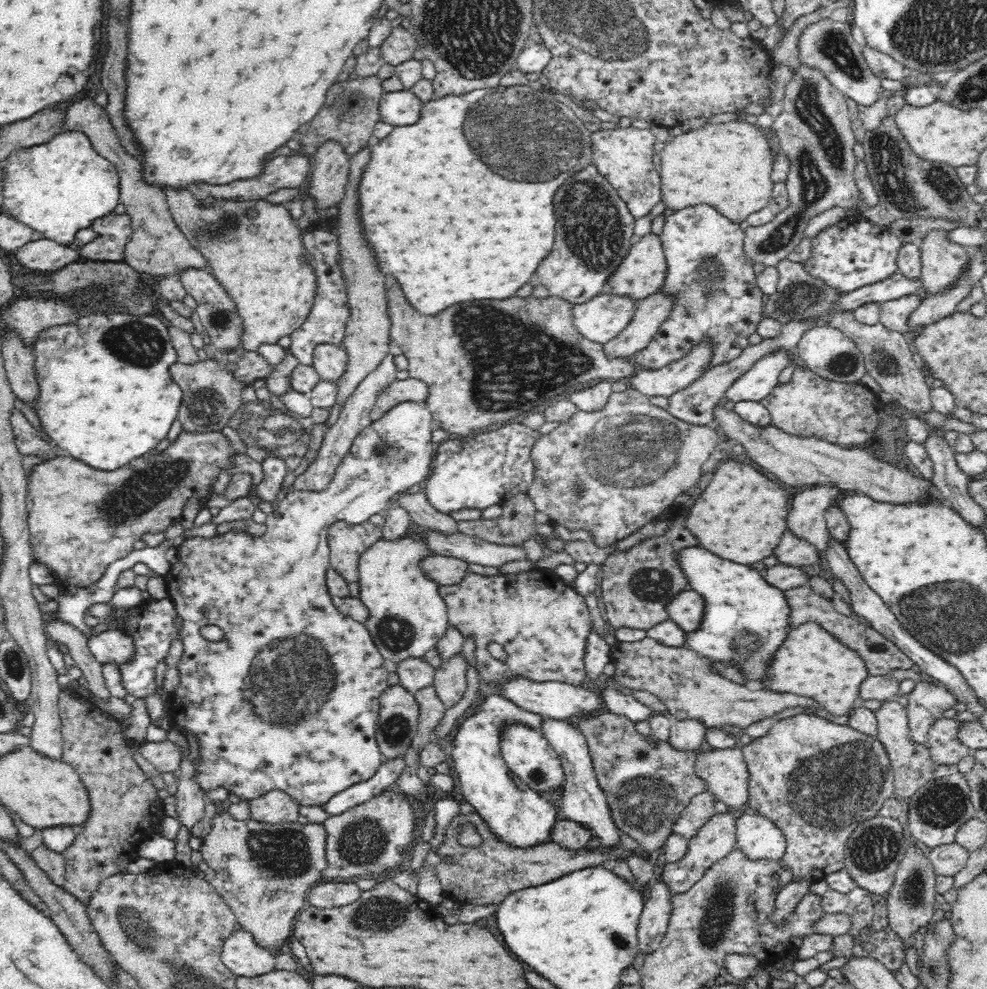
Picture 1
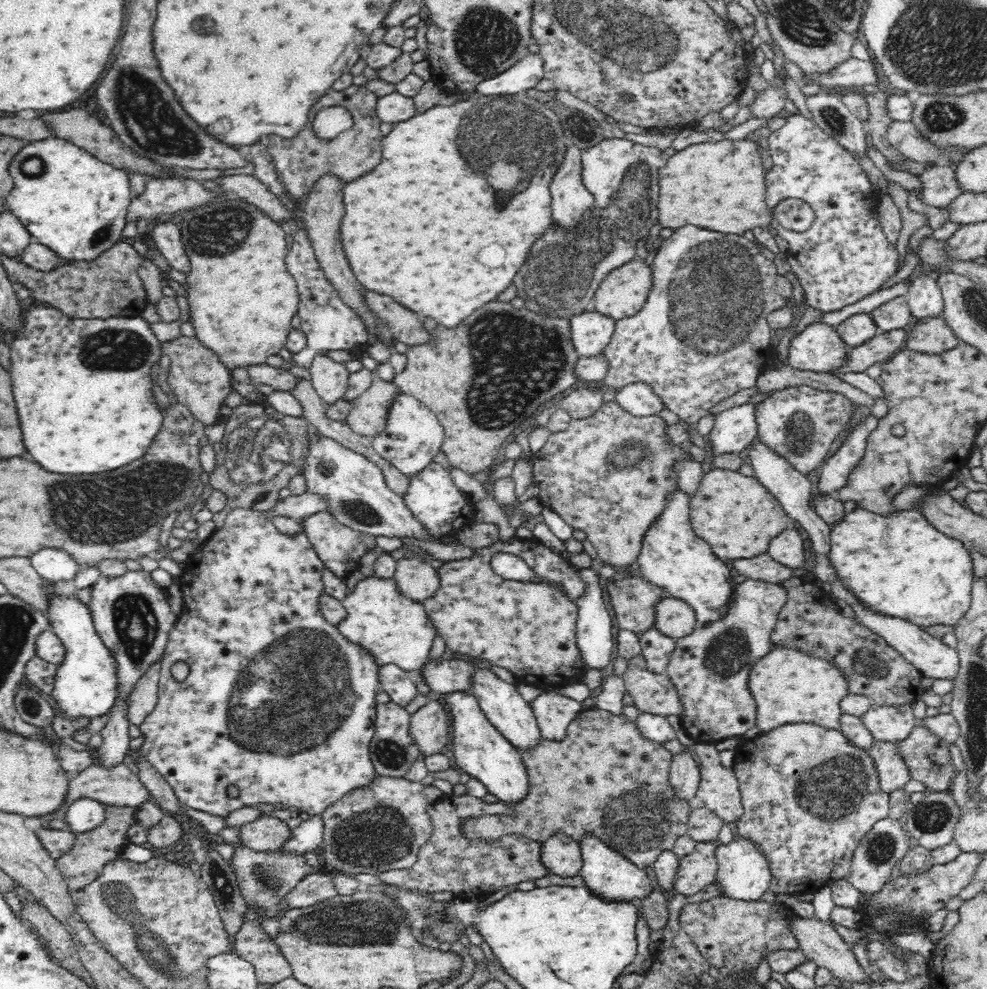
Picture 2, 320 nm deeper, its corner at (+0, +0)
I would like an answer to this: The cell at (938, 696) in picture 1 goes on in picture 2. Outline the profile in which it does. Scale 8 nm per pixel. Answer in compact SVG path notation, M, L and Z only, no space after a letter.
M876 741L869 754L874 759L881 787L887 793L902 789L910 782L910 767L901 755L899 742Z

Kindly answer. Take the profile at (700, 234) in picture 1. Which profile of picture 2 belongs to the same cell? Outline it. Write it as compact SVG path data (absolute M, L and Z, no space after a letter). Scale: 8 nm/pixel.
M686 224L686 226L676 228L673 231L668 238L661 242L661 246L656 252L654 260L652 260L652 290L650 290L644 306L636 314L618 319L615 322L615 332L611 342L602 352L606 354L608 363L610 363L603 382L605 388L619 389L631 382L644 381L652 385L654 391L662 397L665 408L677 414L680 419L696 424L700 418L708 414L707 412L712 406L724 398L730 397L742 389L752 388L757 384L757 376L766 370L767 362L773 352L770 345L771 329L766 322L766 317L771 312L786 307L786 298L775 290L775 280L779 276L775 264L765 258L759 247L744 238L743 235L726 235L713 229L698 228L692 224Z

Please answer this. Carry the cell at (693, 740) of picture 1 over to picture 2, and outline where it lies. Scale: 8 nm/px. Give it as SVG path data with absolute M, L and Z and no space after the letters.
M682 750L682 752L672 754L668 777L678 796L682 799L696 801L695 792L700 775L692 750Z

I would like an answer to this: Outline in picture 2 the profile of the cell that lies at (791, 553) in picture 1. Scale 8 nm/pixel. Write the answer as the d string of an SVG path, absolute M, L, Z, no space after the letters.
M768 552L758 554L754 558L734 560L732 566L748 579L765 580L769 583L782 583L796 576L794 568L774 560Z

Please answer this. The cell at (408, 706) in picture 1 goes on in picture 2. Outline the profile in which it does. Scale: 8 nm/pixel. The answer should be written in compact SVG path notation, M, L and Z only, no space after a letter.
M394 702L377 704L377 721L373 740L369 750L373 765L378 775L404 777L421 754L418 744L410 733L411 715L404 707Z

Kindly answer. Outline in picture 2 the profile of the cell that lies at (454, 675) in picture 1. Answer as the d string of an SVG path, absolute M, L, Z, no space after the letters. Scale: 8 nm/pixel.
M430 700L411 715L410 733L422 754L438 754L448 744L450 717L438 700Z

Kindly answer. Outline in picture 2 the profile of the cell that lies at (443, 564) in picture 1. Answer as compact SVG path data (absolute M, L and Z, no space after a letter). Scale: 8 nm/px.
M428 557L401 558L397 560L394 579L398 581L398 587L405 592L410 599L424 602L434 596L440 588L440 575L438 569L428 563Z

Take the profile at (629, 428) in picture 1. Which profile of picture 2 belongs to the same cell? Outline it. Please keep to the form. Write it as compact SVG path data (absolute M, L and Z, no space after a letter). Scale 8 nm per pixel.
M608 400L605 402L592 416L583 419L571 419L569 427L560 432L553 432L548 435L546 442L530 456L530 465L533 473L533 482L538 485L539 501L544 507L549 507L556 512L564 522L572 528L574 532L582 531L587 536L587 539L592 542L592 546L596 549L598 562L609 564L612 566L626 567L630 566L637 560L637 556L641 551L643 539L646 532L653 526L654 521L666 510L666 504L669 503L670 496L678 491L678 472L674 470L674 464L682 464L682 462L690 462L693 460L692 455L686 448L688 444L676 444L666 430L668 430L666 420L659 413L654 413L646 416L636 416L625 411L621 404L616 400Z

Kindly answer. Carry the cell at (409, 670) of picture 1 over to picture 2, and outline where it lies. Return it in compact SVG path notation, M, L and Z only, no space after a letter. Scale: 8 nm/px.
M397 664L381 665L381 689L390 696L392 702L402 707L406 707L418 695L416 684L410 680L408 671Z

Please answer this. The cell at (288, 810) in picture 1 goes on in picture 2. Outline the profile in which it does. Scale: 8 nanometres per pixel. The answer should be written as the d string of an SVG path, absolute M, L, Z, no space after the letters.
M270 815L260 816L239 830L242 843L254 850L282 849L290 834L284 820Z

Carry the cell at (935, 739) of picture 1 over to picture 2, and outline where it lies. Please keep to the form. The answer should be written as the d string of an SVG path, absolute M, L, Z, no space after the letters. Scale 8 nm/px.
M917 724L910 732L911 734L901 745L901 755L906 759L910 767L910 776L914 780L923 782L928 791L946 791L952 784L952 776L958 772L952 762L952 754L948 750L948 743L940 739L934 731L930 731L928 725Z

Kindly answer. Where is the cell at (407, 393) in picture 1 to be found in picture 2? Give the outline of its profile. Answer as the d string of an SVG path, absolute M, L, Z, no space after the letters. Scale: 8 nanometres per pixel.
M375 376L372 384L351 402L353 409L346 418L346 424L358 434L371 438L378 436L384 432L390 408L402 394L402 389L393 380Z

